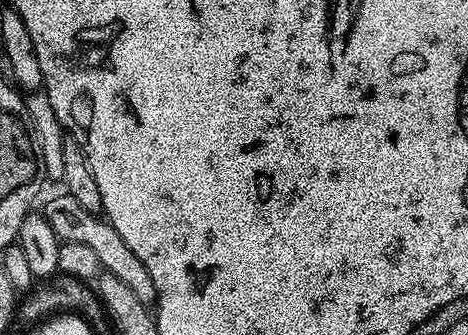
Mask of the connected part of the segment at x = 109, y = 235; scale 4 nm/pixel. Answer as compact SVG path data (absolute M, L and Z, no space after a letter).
M65 194L52 197L47 202L46 208L44 207L44 215L48 226L52 226L52 230L58 235L59 241L90 247L96 254L96 258L100 258L103 269L113 272L116 278L120 278L120 282L124 282L124 286L128 286L128 290L132 290L132 294L136 294L136 298L140 298L142 304L150 306L157 301L158 291L152 282L152 274L148 274L148 270L144 270L144 262L140 262L140 258L136 258L136 254L132 254L128 242L124 242L124 238L120 238L120 234L116 234L116 230L111 226L109 220L84 210L84 206L80 206L80 202L76 202L76 198Z

